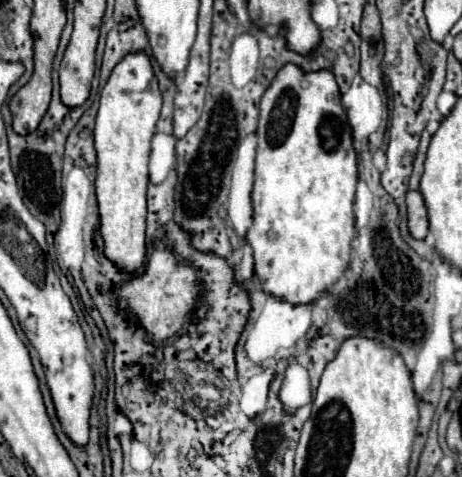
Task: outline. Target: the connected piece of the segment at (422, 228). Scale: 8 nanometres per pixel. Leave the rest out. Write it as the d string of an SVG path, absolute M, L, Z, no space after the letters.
M419 191L407 193L407 211L409 211L409 233L413 239L425 239L429 231L429 219L427 209L423 203L423 197Z

